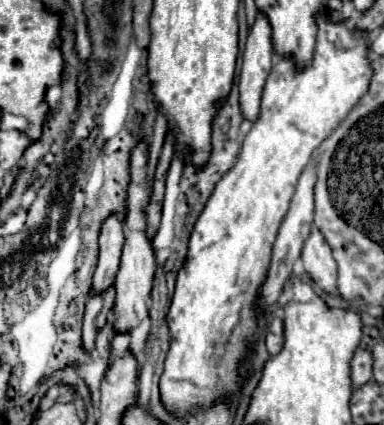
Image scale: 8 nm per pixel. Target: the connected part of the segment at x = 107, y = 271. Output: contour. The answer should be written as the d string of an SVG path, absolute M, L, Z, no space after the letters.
M109 214L99 230L99 264L93 276L95 292L103 292L115 282L123 240L123 218L119 214Z

